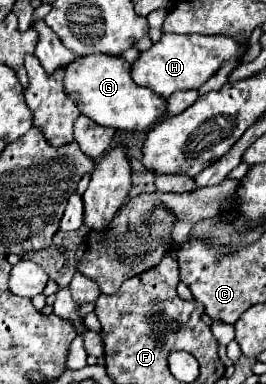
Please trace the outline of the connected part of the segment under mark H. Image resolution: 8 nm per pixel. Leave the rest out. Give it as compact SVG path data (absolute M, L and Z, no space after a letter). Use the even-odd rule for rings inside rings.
M167 33L131 63L131 77L137 85L145 85L167 99L175 89L199 89L221 67L221 63L229 59L241 59L243 53L245 51L239 49L239 43L223 35L205 37Z

